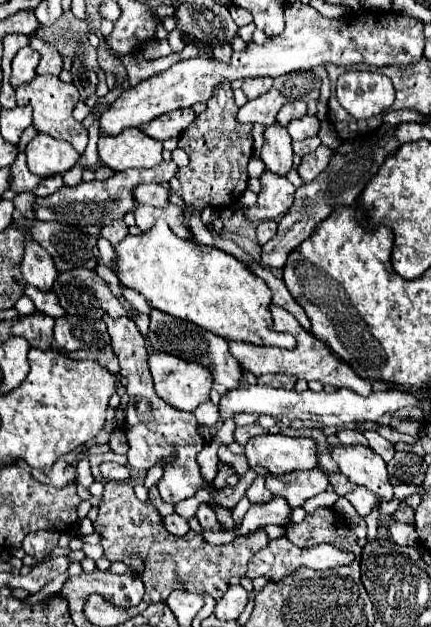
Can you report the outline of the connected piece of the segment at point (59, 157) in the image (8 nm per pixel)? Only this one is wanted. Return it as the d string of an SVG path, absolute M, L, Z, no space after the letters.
M36 134L26 146L26 156L30 172L38 176L64 174L80 158L70 142L50 138L48 134Z

